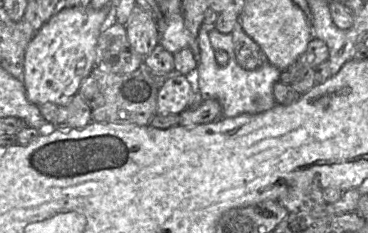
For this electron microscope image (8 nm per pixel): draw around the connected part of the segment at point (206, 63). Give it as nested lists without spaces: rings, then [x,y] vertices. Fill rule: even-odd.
[[[200,27],[198,32],[198,47],[200,50],[200,59],[197,62],[197,90],[204,99],[217,100],[221,105],[221,117],[231,118],[241,114],[258,114],[270,110],[277,103],[273,94],[273,86],[280,80],[281,70],[267,62],[256,70],[246,70],[236,61],[232,34],[223,34],[213,29],[209,32]],[[215,50],[224,50],[228,54],[228,62],[224,66],[217,64],[215,59]]]

